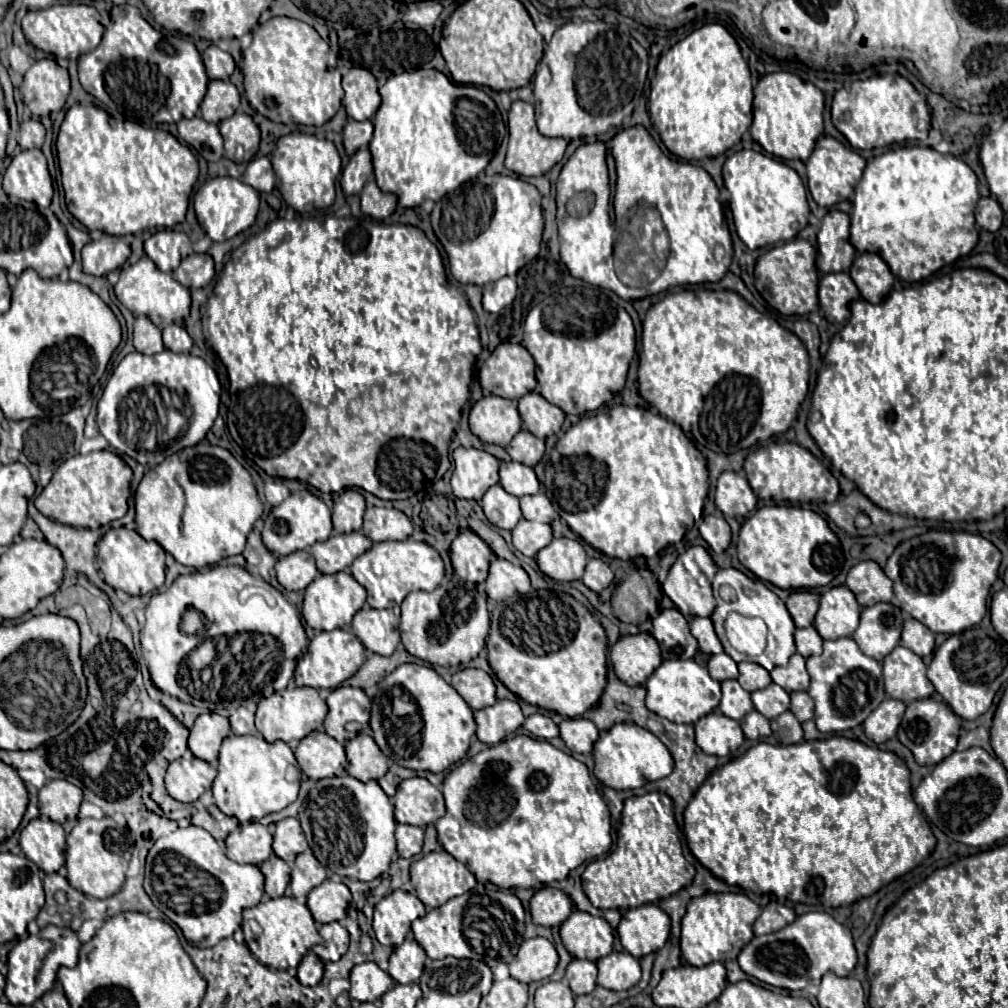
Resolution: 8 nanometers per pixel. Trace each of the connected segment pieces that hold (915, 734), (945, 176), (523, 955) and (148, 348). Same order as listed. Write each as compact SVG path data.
M924 698L910 702L906 708L906 714L902 718L898 740L914 754L916 762L922 766L934 766L940 762L940 758L946 758L956 750L958 734L960 734L960 718L952 714L950 706L946 702L938 702L934 698Z
M922 146L888 150L866 164L856 184L850 244L858 252L880 254L894 276L920 282L976 246L974 208L978 200L978 180L966 162Z
M546 938L524 940L516 958L510 962L510 976L530 984L548 978L558 966L558 952Z
M138 316L134 324L134 346L140 354L158 354L164 350L160 328L156 328L146 316Z

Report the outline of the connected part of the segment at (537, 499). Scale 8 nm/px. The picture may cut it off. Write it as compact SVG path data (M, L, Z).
M534 494L534 496L522 496L520 498L520 508L526 520L534 520L534 522L544 522L544 524L552 524L552 520L556 518L556 512L550 504L550 500L544 494Z

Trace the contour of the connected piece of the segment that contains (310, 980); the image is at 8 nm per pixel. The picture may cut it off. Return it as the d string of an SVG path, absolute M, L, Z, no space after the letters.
M310 950L300 966L298 966L298 980L304 984L304 986L316 986L320 980L322 980L322 974L324 974L324 964L322 960Z

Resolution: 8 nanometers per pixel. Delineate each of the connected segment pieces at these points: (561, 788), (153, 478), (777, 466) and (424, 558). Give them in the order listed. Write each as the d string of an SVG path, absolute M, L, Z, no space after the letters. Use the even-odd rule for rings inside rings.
M518 734L518 736L510 738L510 740L504 740L504 742L496 744L496 746L490 746L490 748L482 750L474 758L460 762L446 776L446 780L442 784L442 794L446 798L446 816L436 822L438 842L442 844L442 848L448 854L452 854L456 860L460 860L460 862L466 864L479 883L492 882L494 886L504 888L504 890L510 890L510 888L536 888L538 884L550 884L550 882L556 882L556 880L564 880L570 870L578 868L582 862L586 862L590 858L596 858L596 856L606 854L610 850L610 846L612 846L612 836L610 836L610 810L608 810L606 802L602 800L602 796L598 794L596 786L592 784L590 774L588 774L588 768L582 762L578 762L570 754L558 750L556 746L552 746L546 740L534 740L530 736Z
M202 440L196 446L182 450L180 454L168 456L160 466L154 466L150 472L146 472L136 488L134 506L136 532L144 540L158 542L168 554L174 556L176 562L190 568L210 566L224 558L240 554L244 550L248 532L262 516L262 502L258 500L250 474L228 450L208 444L208 440Z
M792 442L768 444L758 452L748 454L744 462L744 472L750 488L762 500L772 502L788 502L788 504L804 504L804 502L834 502L840 494L836 478L830 470L818 462L806 448Z
M404 540L404 542L374 544L368 552L364 552L352 562L350 572L366 588L368 604L380 610L380 608L392 608L396 604L402 604L402 600L414 590L432 592L434 588L438 588L444 576L442 566L444 566L442 558L432 546L428 546L426 542Z

